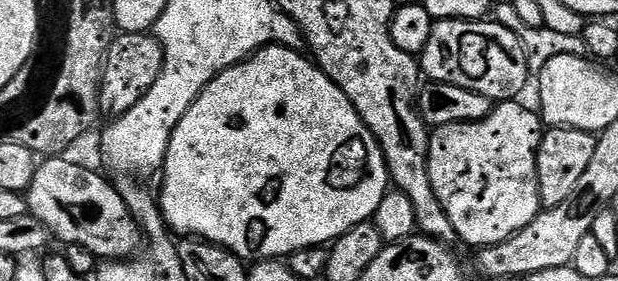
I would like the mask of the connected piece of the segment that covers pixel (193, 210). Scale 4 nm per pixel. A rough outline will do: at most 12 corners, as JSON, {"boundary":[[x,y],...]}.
{"boundary":[[299,49],[218,73],[169,139],[172,234],[330,246],[389,188]]}

